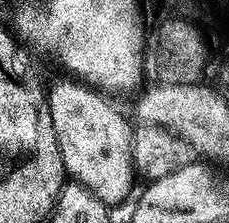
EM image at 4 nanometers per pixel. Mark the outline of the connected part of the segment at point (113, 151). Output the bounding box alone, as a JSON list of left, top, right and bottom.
[49,83,135,207]

